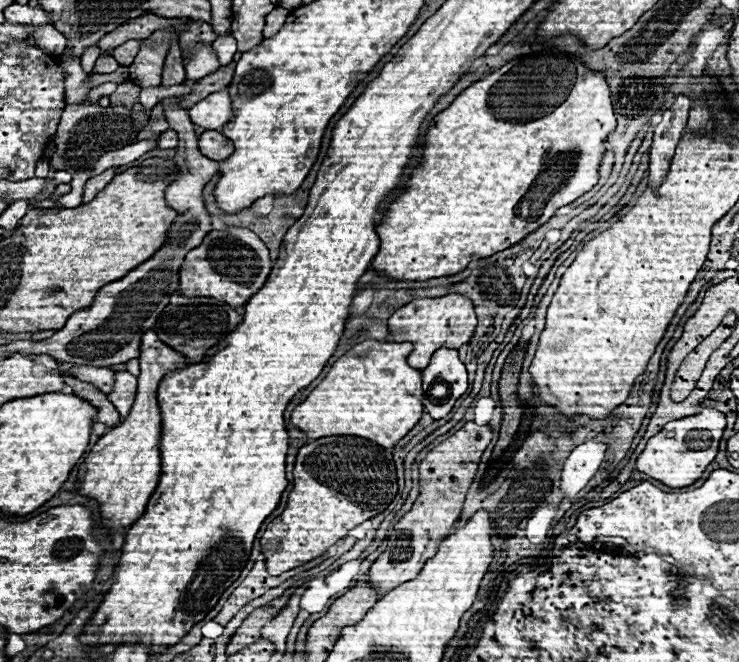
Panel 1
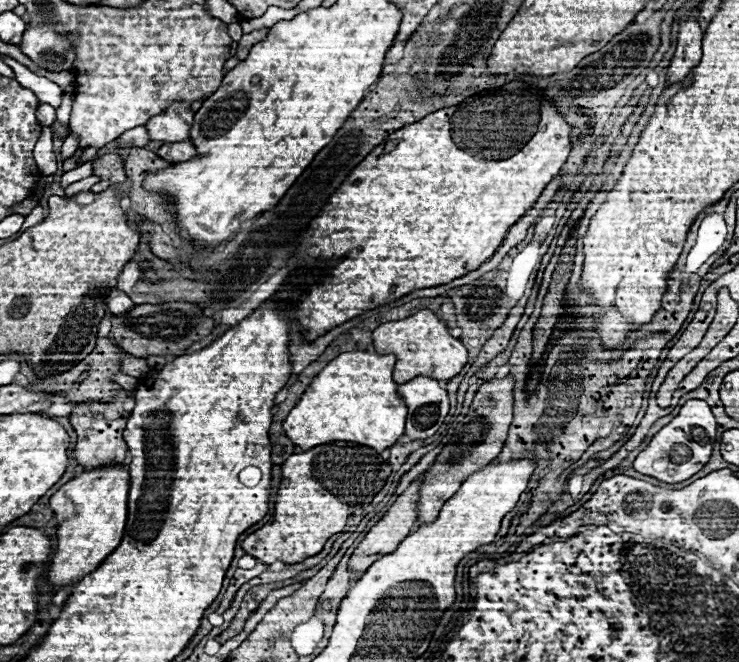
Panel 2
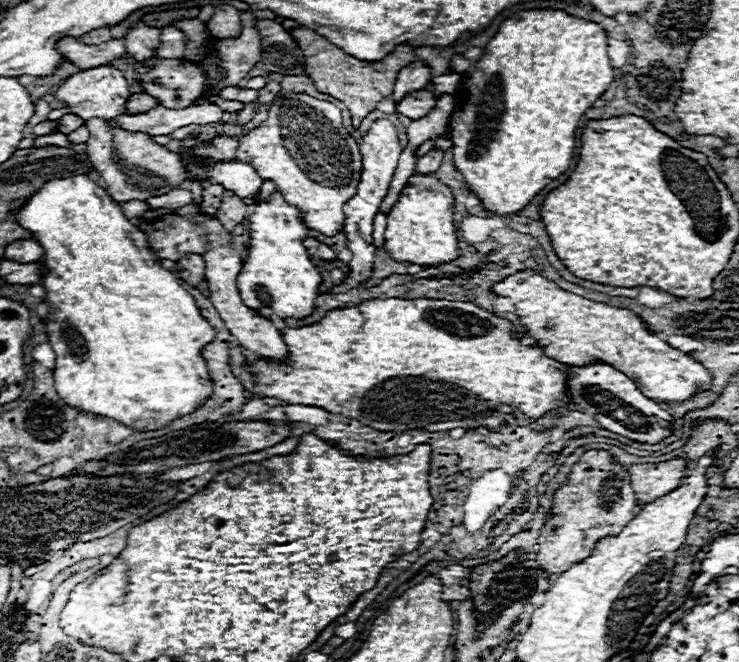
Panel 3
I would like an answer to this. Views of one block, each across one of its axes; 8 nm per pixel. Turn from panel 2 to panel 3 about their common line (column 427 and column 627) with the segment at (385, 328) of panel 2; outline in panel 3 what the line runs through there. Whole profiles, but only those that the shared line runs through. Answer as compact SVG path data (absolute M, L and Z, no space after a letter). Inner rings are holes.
M532 270L508 276L494 286L494 292L514 302L526 332L544 346L546 356L554 360L570 366L588 366L596 360L612 364L626 376L632 376L640 392L656 402L686 402L698 392L712 388L712 376L700 362L650 334L644 320L632 310L614 308L566 292Z

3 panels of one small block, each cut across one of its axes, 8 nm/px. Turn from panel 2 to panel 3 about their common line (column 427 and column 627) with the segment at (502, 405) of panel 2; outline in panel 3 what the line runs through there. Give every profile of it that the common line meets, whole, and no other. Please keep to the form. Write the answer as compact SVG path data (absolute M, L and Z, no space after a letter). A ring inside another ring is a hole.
M588 450L574 464L568 484L554 494L552 516L546 520L542 530L536 560L540 562L546 578L552 580L592 556L596 542L604 536L618 536L636 512L636 496L630 488L628 470L622 470L616 462L612 462L608 452Z

